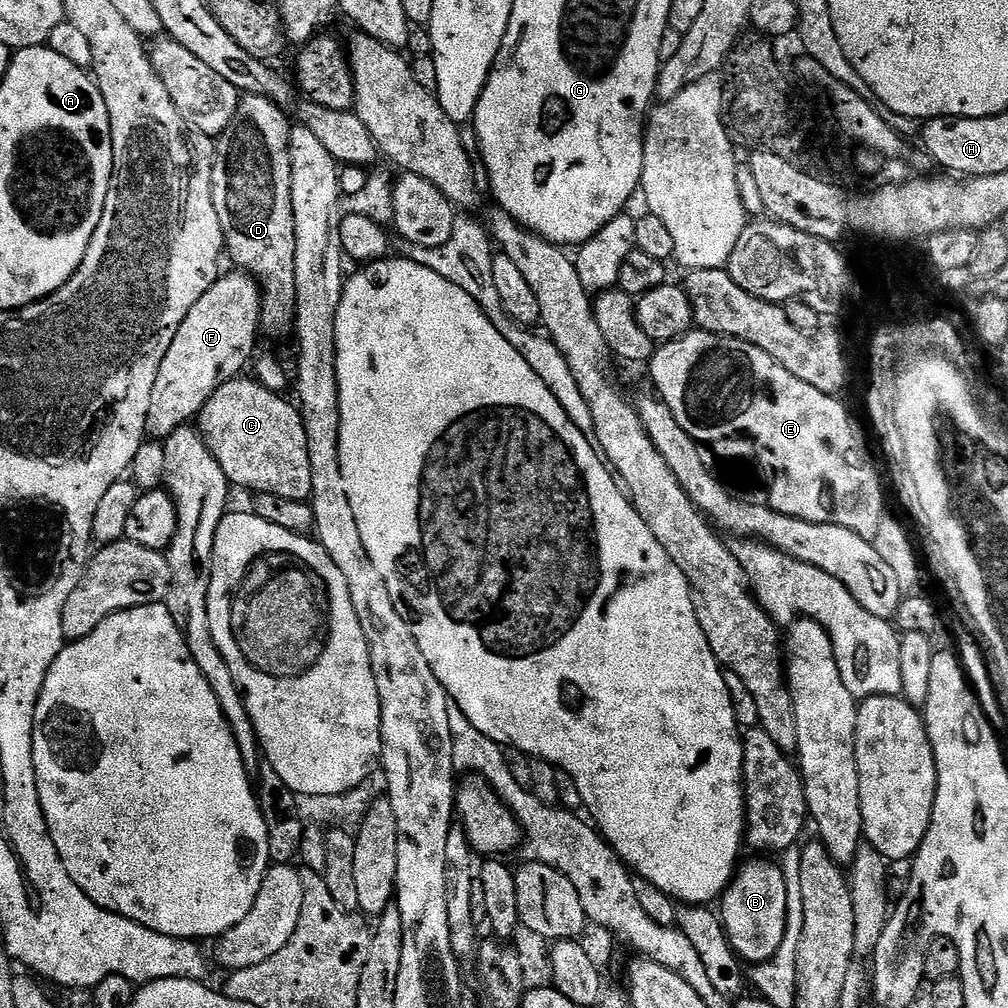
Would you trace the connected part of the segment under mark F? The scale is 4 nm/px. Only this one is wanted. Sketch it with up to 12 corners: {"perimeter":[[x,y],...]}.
{"perimeter":[[221,275],[178,326],[146,432],[195,421],[253,359],[260,288]]}

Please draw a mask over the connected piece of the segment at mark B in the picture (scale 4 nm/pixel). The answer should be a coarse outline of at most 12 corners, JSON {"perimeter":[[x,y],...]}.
{"perimeter":[[741,863],[718,901],[748,966],[774,959],[788,921],[789,877]]}

